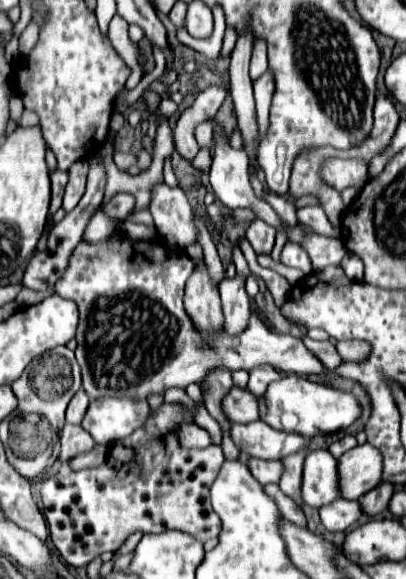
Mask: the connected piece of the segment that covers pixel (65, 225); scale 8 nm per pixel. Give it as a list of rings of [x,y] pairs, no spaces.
[[[95,156],[91,168],[89,168],[89,178],[87,178],[87,190],[83,194],[83,198],[79,200],[79,204],[65,214],[65,218],[61,222],[55,224],[55,228],[51,230],[49,234],[49,246],[47,250],[43,252],[37,252],[31,260],[29,260],[29,266],[25,270],[25,276],[23,276],[23,286],[31,288],[31,290],[43,290],[43,288],[55,288],[59,276],[63,276],[63,272],[67,270],[67,264],[69,264],[69,258],[71,258],[71,252],[77,248],[77,244],[83,240],[83,234],[85,234],[85,228],[89,226],[93,214],[99,210],[99,204],[103,200],[103,188],[105,188],[105,172],[103,172],[103,166],[99,164],[99,158]]]

